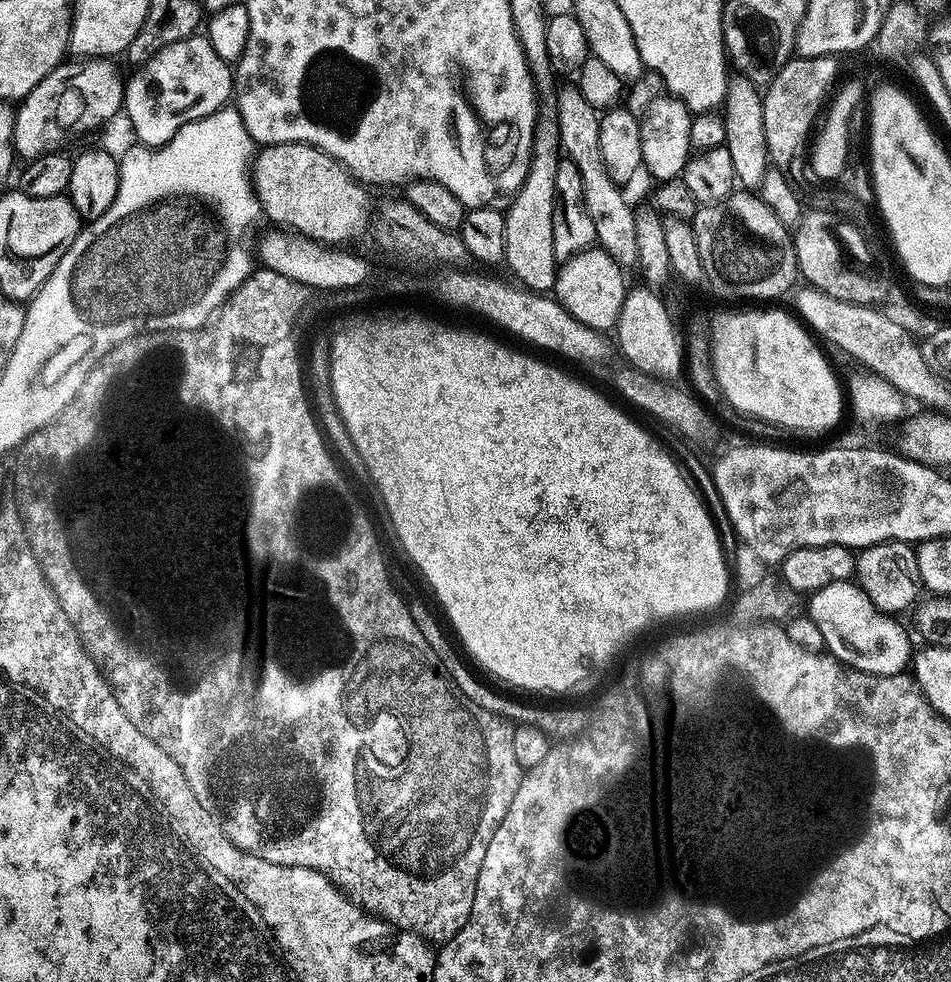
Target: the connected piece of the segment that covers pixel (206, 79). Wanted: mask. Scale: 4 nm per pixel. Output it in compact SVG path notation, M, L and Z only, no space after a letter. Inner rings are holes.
M193 34L184 40L174 42L158 54L154 54L145 64L135 69L136 72L124 85L124 103L122 108L128 112L136 131L136 139L145 148L161 148L176 131L190 122L214 114L225 107L234 96L234 72L229 61L223 60L214 50L207 35Z

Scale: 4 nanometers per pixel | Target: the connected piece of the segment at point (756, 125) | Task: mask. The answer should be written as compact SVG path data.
M733 75L728 81L727 94L724 96L722 119L726 126L724 147L730 150L739 187L744 190L759 189L770 167L764 125L764 97L761 89L745 76Z

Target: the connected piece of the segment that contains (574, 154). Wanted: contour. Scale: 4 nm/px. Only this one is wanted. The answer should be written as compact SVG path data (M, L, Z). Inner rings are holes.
M579 87L564 88L556 96L556 118L560 126L558 144L566 151L567 159L578 166L582 174L584 187L584 205L594 222L596 244L604 249L614 262L618 262L625 270L634 269L640 263L638 250L638 230L636 229L635 213L630 210L629 201L624 195L621 185L610 178L606 170L606 162L602 158L602 142L600 141L601 113L586 98L582 98Z

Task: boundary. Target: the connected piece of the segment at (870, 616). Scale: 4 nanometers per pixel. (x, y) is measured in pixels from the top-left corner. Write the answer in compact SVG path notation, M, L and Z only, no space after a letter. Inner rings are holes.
M852 580L830 582L807 600L806 615L818 626L825 649L847 668L875 676L899 676L909 667L914 647L908 641L907 630L895 615L879 612L859 584Z

